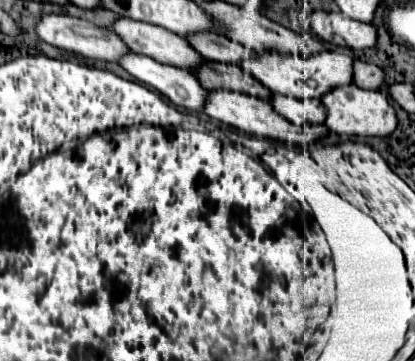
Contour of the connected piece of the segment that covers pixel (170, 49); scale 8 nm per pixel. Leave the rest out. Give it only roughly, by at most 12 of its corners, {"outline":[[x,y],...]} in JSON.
{"outline":[[118,18],[110,30],[132,52],[194,68],[202,56],[184,36]]}

